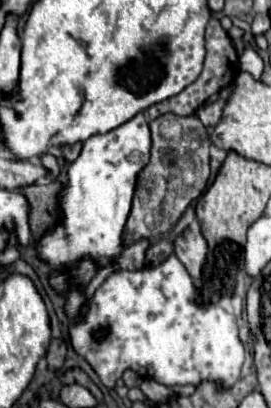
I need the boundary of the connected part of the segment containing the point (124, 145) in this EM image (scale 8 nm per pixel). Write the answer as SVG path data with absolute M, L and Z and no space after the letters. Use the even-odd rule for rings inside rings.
M139 113L133 121L119 125L103 135L93 135L83 143L79 159L69 167L69 181L59 193L59 209L63 217L53 229L35 241L39 259L49 263L55 271L67 273L67 293L65 293L65 315L71 323L83 323L83 307L89 303L85 287L75 281L73 267L79 261L93 259L99 261L97 269L115 263L115 259L125 251L125 225L131 213L131 199L137 183L139 171L149 163L151 133L145 115Z

